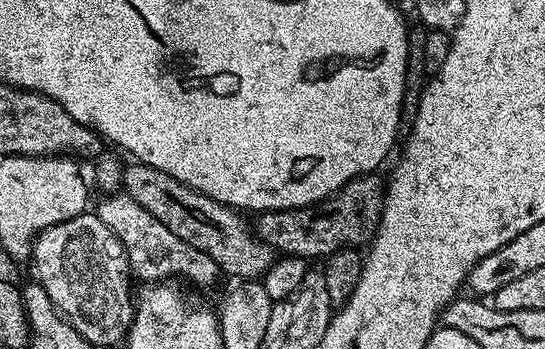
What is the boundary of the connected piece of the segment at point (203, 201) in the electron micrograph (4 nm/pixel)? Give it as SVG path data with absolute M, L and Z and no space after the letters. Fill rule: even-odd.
M128 163L123 168L123 192L128 193L138 207L146 207L162 227L170 227L182 243L190 243L190 247L198 247L198 251L210 255L210 259L218 263L221 274L228 276L229 273L236 277L232 279L260 279L272 266L274 251L254 235L249 222L247 225L237 210L218 204L214 199L186 187L186 183L178 183L178 179L166 175L166 171L139 163Z

